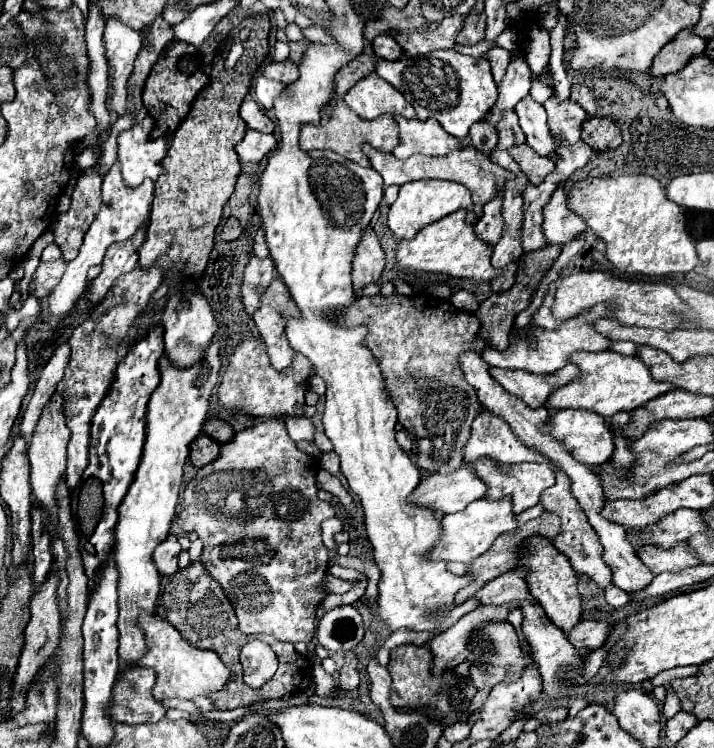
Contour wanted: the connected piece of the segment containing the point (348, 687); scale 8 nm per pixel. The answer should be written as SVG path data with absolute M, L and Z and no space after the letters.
M348 651L346 657L344 657L344 665L340 669L340 681L338 681L338 687L340 691L354 691L360 683L360 673L358 673L358 657L356 653Z

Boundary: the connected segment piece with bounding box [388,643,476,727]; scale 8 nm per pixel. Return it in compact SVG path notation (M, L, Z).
M406 643L390 651L388 671L392 677L392 687L390 687L392 707L410 707L410 709L428 707L430 711L434 711L434 719L446 727L466 719L468 717L466 709L470 705L470 699L476 695L476 687L458 679L454 671L448 671L442 677L434 677L430 673L430 665L432 665L432 653L428 645L418 647L418 645Z

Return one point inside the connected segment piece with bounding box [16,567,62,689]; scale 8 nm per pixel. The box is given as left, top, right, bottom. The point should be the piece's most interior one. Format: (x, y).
(42, 635)

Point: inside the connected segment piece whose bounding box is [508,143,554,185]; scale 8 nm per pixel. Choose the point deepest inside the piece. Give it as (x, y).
(535, 167)

